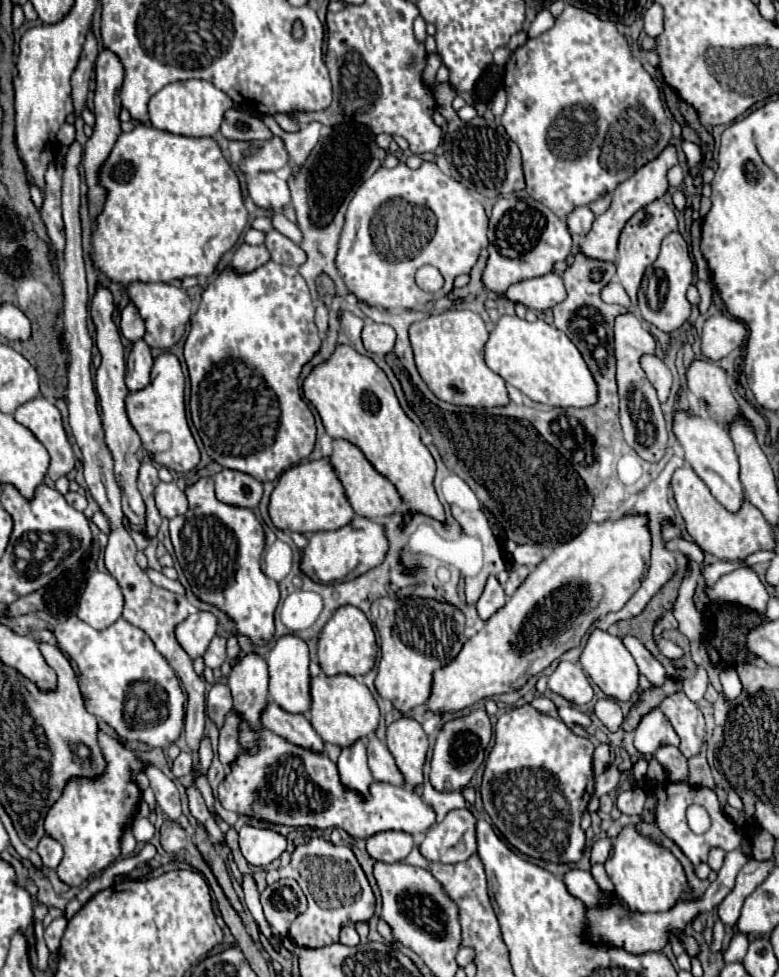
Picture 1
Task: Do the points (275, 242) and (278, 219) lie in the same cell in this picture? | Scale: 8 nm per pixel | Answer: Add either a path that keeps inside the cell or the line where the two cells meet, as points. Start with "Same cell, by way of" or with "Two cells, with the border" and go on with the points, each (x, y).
Two cells, with the border (274, 229), (284, 234), (284, 236), (290, 238), (290, 240), (292, 240), (294, 244), (300, 245)

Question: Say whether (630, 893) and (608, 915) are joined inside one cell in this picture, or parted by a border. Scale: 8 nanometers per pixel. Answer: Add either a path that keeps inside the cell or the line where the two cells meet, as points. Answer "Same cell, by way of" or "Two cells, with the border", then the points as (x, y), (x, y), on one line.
Two cells, with the border (605, 865), (606, 874), (610, 877), (615, 891), (632, 910), (643, 913), (665, 912), (673, 908), (674, 904), (682, 898)

